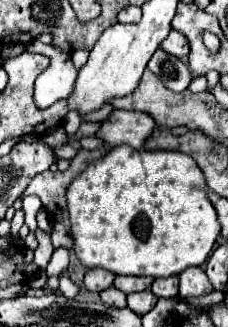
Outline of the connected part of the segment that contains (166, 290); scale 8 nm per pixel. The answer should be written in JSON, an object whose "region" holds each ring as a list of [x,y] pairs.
{"region":[[[169,276],[169,278],[157,278],[153,282],[153,294],[157,298],[175,298],[179,294],[179,282],[177,276]]]}

